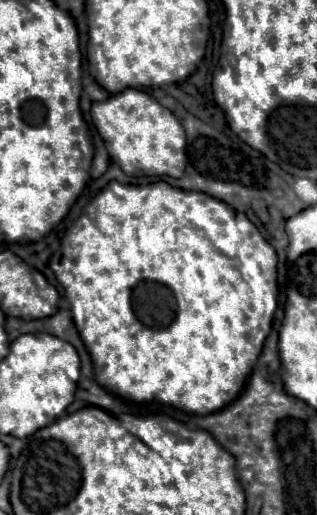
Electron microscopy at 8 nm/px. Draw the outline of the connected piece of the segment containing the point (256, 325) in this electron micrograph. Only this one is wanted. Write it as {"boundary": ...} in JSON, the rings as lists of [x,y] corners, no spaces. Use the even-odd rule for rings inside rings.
{"boundary":[[[164,180],[158,182],[148,182],[144,186],[132,186],[132,184],[120,184],[120,182],[110,182],[82,212],[82,216],[74,222],[74,226],[66,232],[66,236],[62,238],[62,257],[59,262],[51,262],[50,268],[54,272],[57,280],[65,290],[65,298],[68,298],[70,306],[72,306],[72,318],[74,324],[80,332],[82,342],[86,344],[92,362],[94,362],[94,374],[96,374],[96,382],[110,394],[118,396],[118,394],[128,394],[132,400],[136,402],[152,402],[158,400],[162,404],[170,404],[176,408],[182,408],[186,412],[194,412],[194,414],[210,414],[216,412],[220,408],[224,408],[226,404],[230,404],[232,400],[236,400],[236,396],[240,394],[240,390],[244,388],[250,372],[252,372],[252,360],[250,360],[250,338],[252,338],[252,346],[256,346],[256,352],[262,352],[262,344],[270,332],[272,326],[272,314],[276,310],[276,296],[278,296],[278,284],[276,284],[276,252],[274,248],[262,238],[262,234],[258,232],[258,228],[246,218],[244,212],[234,210],[232,206],[224,204],[218,198],[210,198],[204,192],[186,192],[186,190],[174,188]]]}

